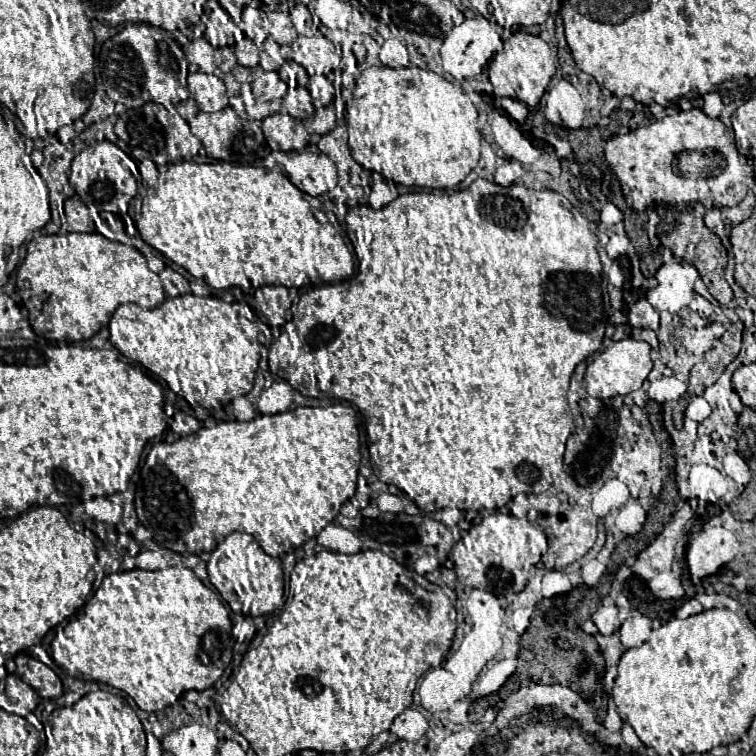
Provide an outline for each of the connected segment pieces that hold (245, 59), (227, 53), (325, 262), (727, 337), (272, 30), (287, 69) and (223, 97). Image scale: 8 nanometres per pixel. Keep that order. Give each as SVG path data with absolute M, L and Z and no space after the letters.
M247 37L237 43L235 53L237 53L237 63L239 65L243 65L243 67L257 67L259 65L261 49L251 39L247 39Z
M219 47L217 53L215 53L215 63L219 67L221 73L227 73L233 65L235 65L235 53L231 47Z
M193 160L177 161L167 165L158 166L159 181L157 185L147 185L147 195L143 199L143 213L141 219L136 222L136 227L145 243L155 247L159 253L169 257L173 263L179 267L187 269L195 279L203 279L209 287L213 289L229 289L229 287L239 287L245 293L251 294L254 290L264 285L285 285L285 287L302 287L308 283L335 283L349 279L355 271L354 255L345 245L342 236L333 226L333 221L329 215L325 215L321 209L311 207L311 199L301 193L287 177L283 177L277 171L267 171L264 167L251 167L251 165L231 165L216 161L214 163L196 163Z
M737 321L723 333L721 341L703 355L703 361L691 369L691 379L687 389L691 397L701 395L705 387L713 385L719 379L719 375L725 371L725 367L737 357L741 349L741 335L743 335L743 323Z
M273 11L269 13L269 35L279 41L279 45L291 45L297 37L297 31L291 23L291 15L283 13L283 11Z
M285 61L279 69L279 76L289 87L305 87L309 81L309 75L303 71L303 67L295 61Z
M189 73L187 77L189 97L205 113L219 111L227 107L227 93L223 81L213 73Z

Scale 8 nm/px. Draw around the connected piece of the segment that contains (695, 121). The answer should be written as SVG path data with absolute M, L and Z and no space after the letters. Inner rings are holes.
M701 109L681 111L667 115L659 121L641 125L625 135L615 135L605 145L605 159L621 181L623 195L627 205L635 211L645 211L653 203L671 203L671 205L689 205L699 201L703 207L725 207L739 205L745 197L745 167L739 159L735 145L723 123L719 119L707 117Z

